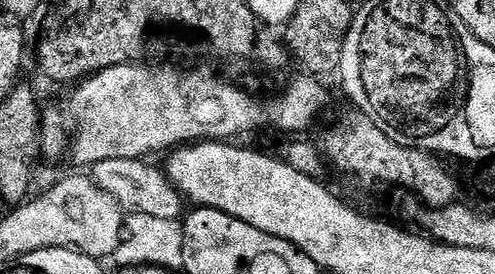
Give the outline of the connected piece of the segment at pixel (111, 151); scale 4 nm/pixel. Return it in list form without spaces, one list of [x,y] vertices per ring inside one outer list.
[[[124,63],[103,69],[98,75],[90,75],[88,79],[76,84],[72,88],[73,96],[69,99],[69,115],[73,118],[73,127],[71,123],[71,159],[79,166],[88,168],[99,161],[108,159],[140,159],[149,157],[152,151],[165,151],[176,149],[182,145],[192,145],[202,141],[229,141],[234,137],[232,135],[245,135],[248,131],[257,131],[260,127],[265,127],[270,123],[273,127],[278,127],[281,131],[305,131],[313,123],[313,118],[325,107],[325,91],[320,87],[316,78],[308,74],[298,74],[298,79],[293,79],[269,104],[260,103],[257,99],[252,99],[241,87],[236,87],[233,83],[228,83],[225,79],[220,79],[217,75],[212,75],[209,71],[180,71],[177,65],[146,65],[144,63]]]

